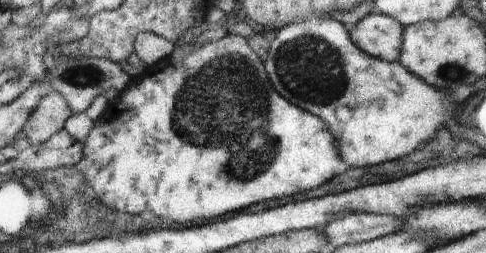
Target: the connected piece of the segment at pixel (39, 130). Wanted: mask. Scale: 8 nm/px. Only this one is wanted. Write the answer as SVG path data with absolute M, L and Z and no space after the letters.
M53 88L39 100L31 110L23 131L32 145L49 140L55 132L64 128L65 121L71 117L67 100Z

